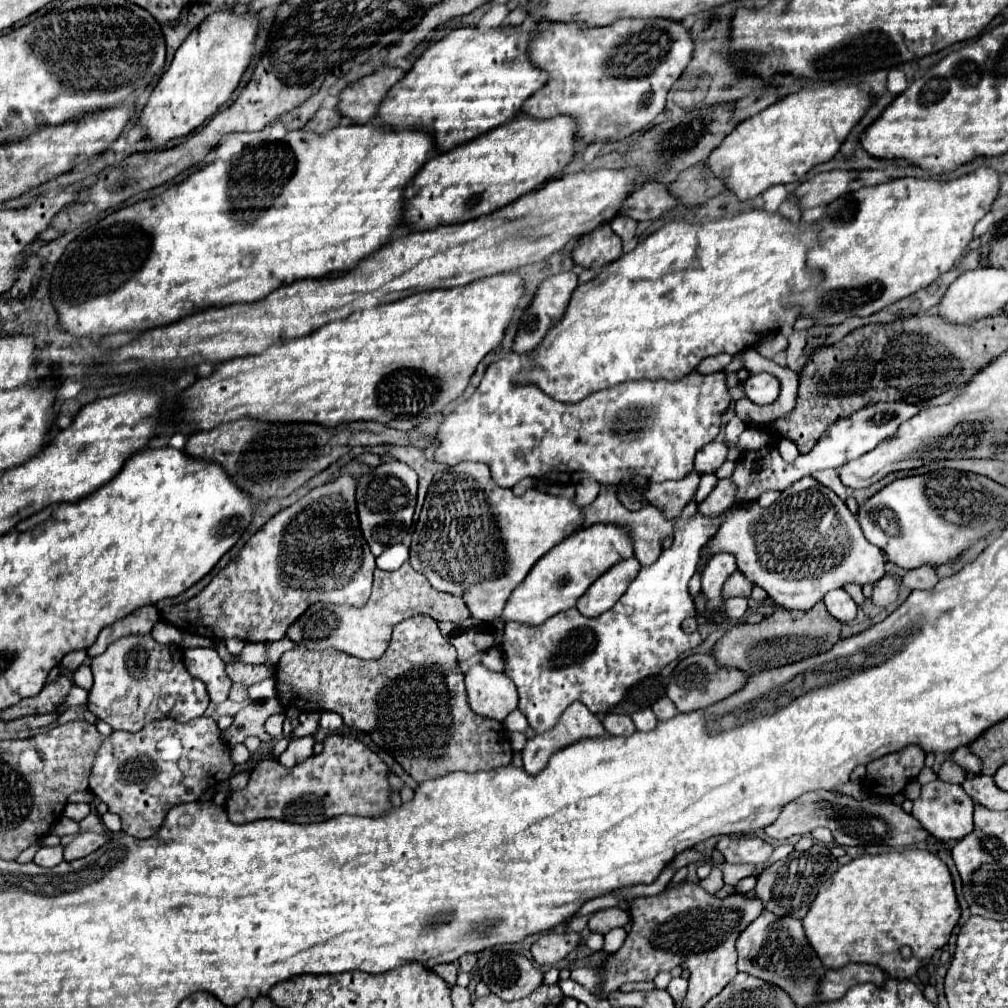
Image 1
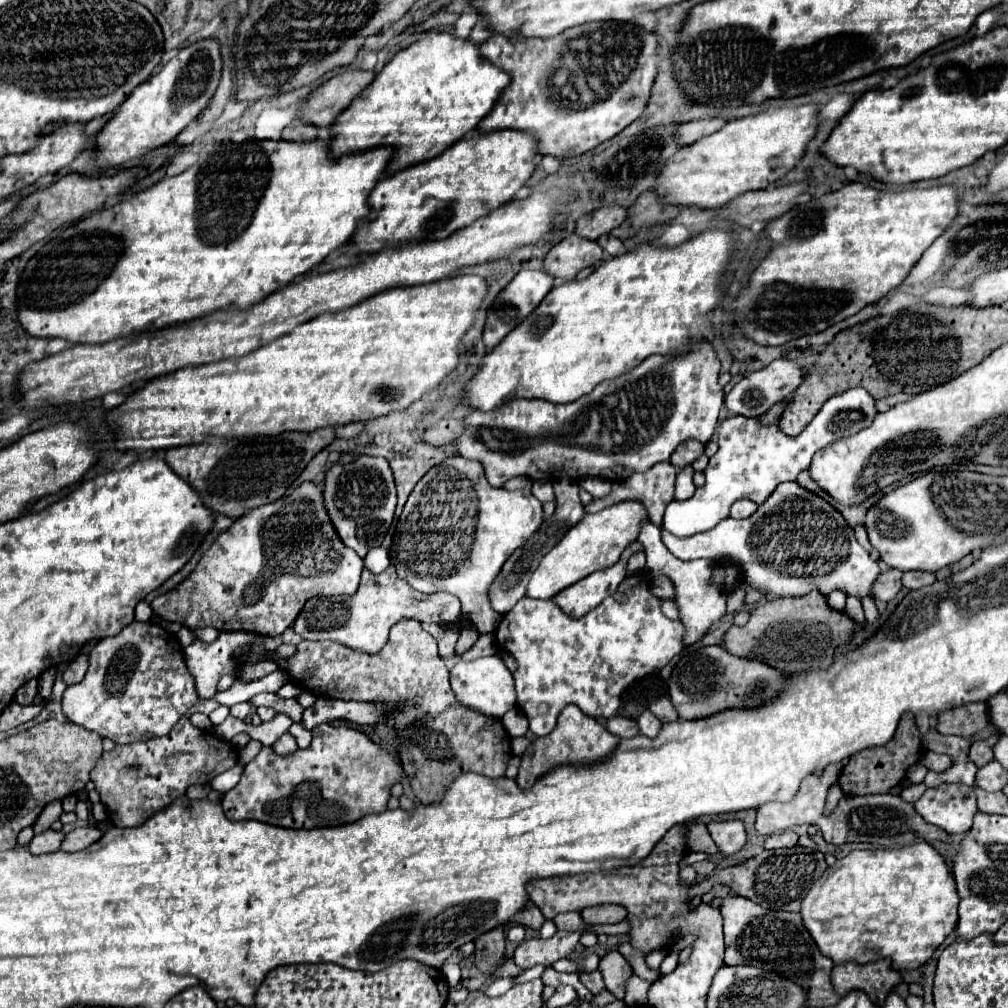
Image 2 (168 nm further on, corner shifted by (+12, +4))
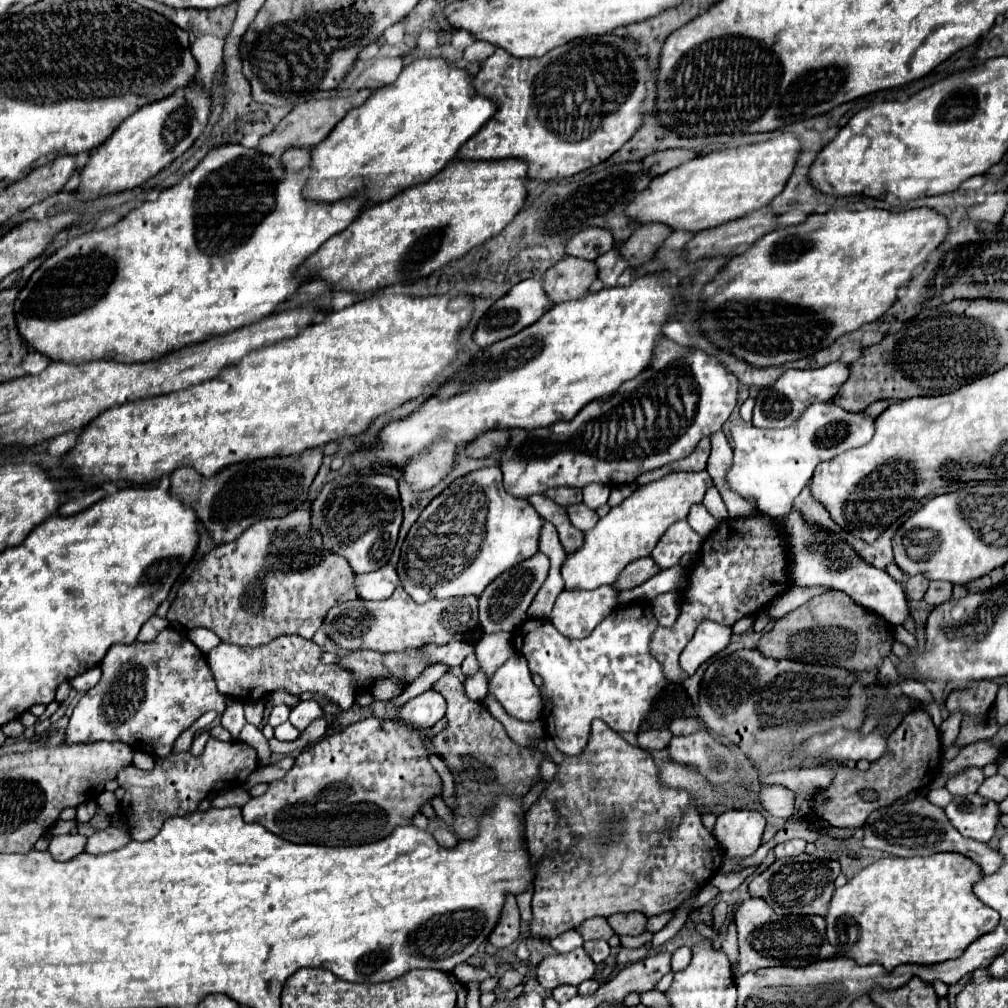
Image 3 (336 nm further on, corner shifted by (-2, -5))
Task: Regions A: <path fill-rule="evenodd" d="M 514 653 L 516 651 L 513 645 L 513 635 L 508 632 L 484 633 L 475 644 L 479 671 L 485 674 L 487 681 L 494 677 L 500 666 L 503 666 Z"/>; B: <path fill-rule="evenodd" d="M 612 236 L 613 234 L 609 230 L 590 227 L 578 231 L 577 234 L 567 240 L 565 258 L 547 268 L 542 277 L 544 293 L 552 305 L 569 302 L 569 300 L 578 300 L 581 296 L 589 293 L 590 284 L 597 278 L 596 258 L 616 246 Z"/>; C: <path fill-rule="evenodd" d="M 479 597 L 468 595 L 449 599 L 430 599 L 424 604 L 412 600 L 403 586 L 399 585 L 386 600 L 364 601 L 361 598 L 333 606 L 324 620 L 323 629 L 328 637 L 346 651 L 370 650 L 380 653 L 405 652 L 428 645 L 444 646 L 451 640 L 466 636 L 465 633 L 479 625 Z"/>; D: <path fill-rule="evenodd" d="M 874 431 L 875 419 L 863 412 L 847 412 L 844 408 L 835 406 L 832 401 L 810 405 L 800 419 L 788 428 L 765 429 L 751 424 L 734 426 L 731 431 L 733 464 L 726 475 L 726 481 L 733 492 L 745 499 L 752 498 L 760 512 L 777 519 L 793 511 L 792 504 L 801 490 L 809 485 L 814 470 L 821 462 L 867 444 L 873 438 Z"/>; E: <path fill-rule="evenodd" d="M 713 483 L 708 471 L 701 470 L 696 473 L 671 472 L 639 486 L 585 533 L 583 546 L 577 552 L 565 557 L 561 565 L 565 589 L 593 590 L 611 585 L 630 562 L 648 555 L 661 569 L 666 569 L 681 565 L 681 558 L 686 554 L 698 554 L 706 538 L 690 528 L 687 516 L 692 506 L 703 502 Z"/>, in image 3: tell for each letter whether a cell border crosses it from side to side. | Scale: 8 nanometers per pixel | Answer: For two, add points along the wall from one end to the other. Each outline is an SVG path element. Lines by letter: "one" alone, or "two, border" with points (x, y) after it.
A: one
B: two, border (565, 255), (580, 257), (594, 261)
C: one
D: one
E: two, border (686, 520), (676, 521), (659, 538), (651, 550), (651, 554)

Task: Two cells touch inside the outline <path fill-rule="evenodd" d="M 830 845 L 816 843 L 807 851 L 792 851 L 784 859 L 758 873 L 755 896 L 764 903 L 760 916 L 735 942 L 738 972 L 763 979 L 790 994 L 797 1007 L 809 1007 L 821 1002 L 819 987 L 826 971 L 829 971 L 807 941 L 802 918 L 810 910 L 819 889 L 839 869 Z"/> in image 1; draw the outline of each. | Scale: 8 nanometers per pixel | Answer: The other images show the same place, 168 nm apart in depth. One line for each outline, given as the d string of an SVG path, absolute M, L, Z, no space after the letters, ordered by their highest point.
M816 843L807 851L792 851L784 859L776 861L771 867L762 869L758 873L755 896L764 903L767 911L776 916L789 916L801 920L810 910L819 889L825 881L839 869L838 861L832 855L830 845Z
M766 908L735 942L738 972L763 979L790 994L797 1007L809 1007L821 1002L819 987L829 971L807 941L802 920L789 916L776 916Z

